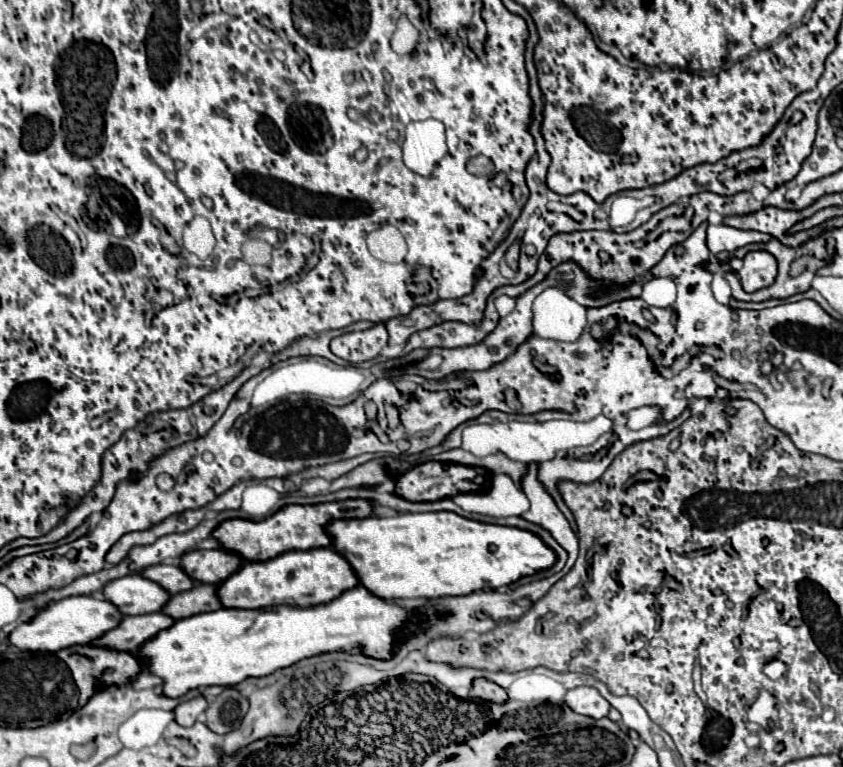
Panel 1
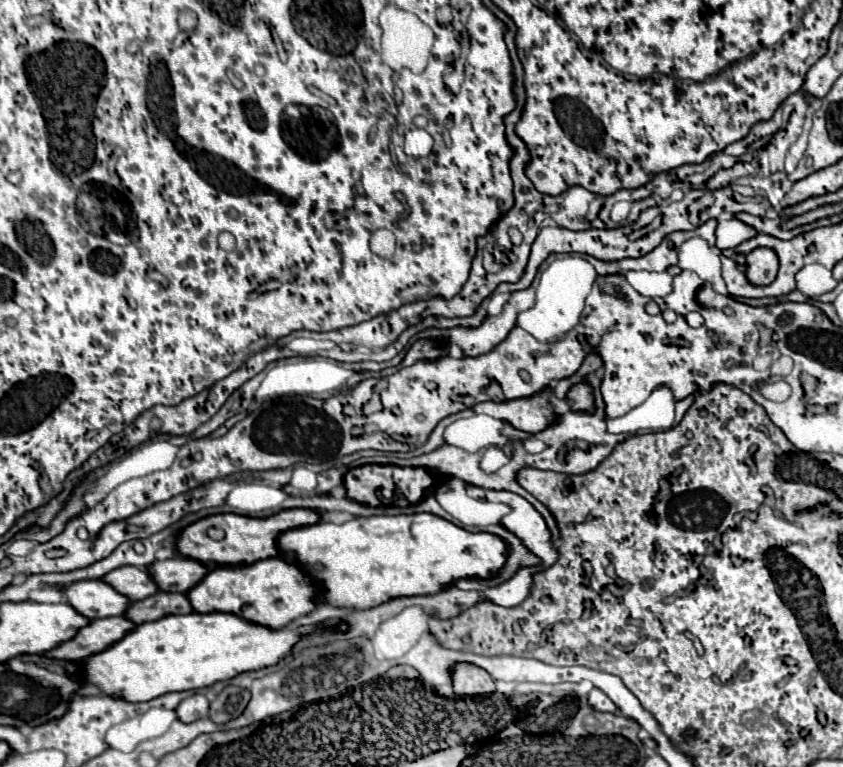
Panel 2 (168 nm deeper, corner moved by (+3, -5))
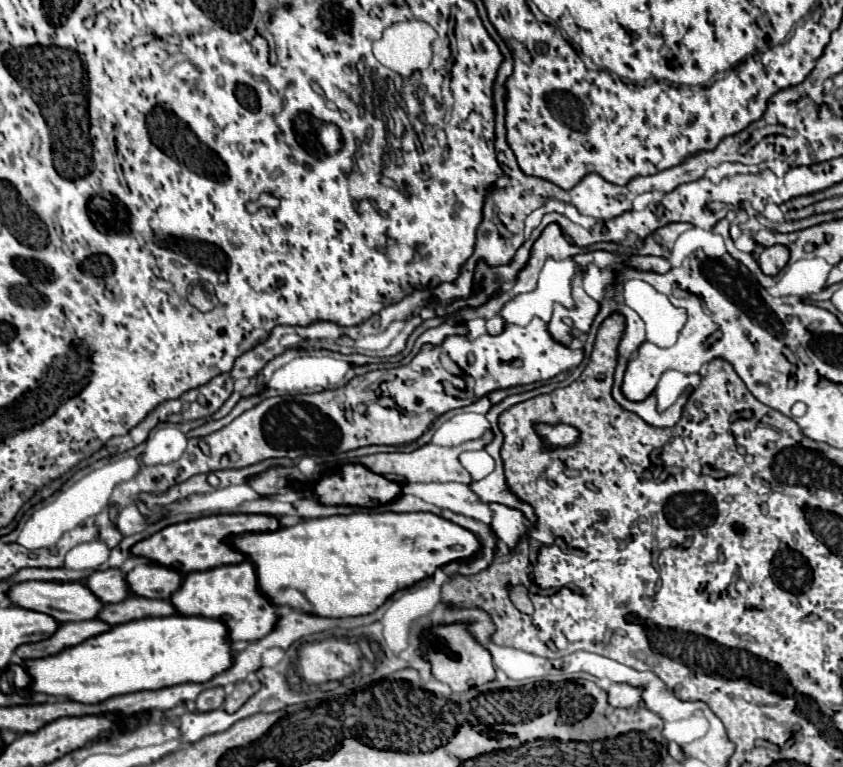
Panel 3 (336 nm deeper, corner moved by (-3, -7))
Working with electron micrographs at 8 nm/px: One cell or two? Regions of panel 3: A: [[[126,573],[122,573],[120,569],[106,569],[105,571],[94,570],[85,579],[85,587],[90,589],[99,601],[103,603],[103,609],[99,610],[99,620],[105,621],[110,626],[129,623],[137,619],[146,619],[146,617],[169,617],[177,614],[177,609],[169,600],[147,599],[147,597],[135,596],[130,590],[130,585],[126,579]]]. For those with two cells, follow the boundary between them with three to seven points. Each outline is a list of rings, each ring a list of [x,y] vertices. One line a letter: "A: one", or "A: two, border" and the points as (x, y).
A: two, border (134, 596), (128, 596), (124, 600), (117, 602), (103, 604)

